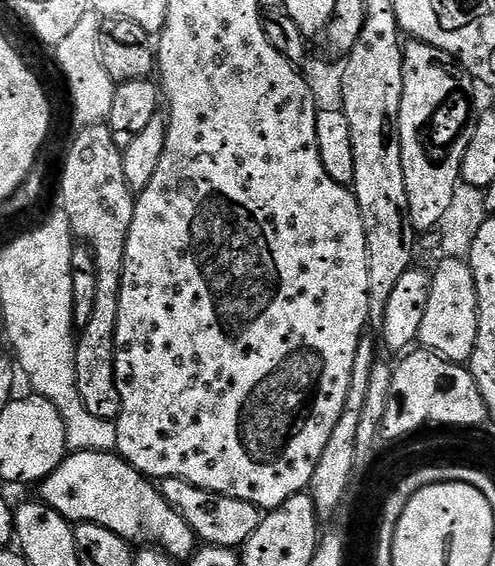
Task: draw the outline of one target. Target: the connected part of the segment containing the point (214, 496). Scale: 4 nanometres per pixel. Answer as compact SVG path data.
M166 477L159 480L162 497L190 525L197 540L214 547L243 548L244 542L258 529L262 518L261 508L250 505L250 501L238 501L238 497L226 497L210 489L202 489L185 479Z

